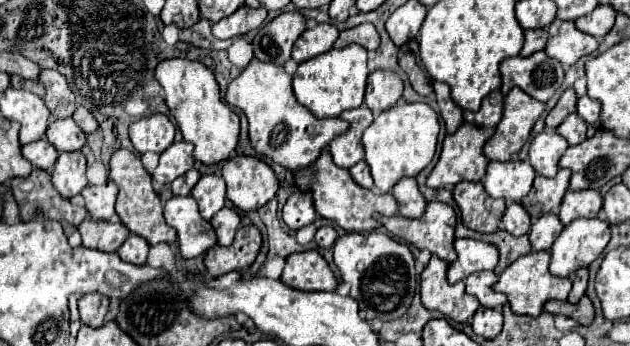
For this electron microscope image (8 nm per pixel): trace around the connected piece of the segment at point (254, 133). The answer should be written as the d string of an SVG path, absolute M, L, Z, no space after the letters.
M253 58L249 66L227 86L227 102L245 112L249 120L249 140L257 154L271 158L291 172L309 168L333 138L349 130L349 124L341 118L315 118L297 102L291 90L291 76L283 66L265 64L257 58Z

